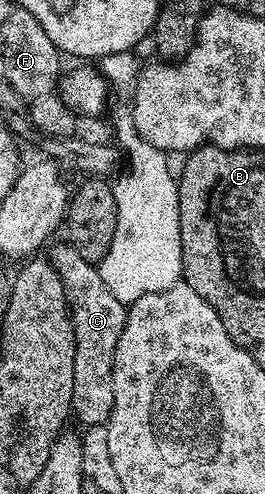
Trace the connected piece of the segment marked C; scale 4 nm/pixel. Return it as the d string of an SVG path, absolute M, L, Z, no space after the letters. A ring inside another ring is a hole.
M61 244L54 247L50 261L66 288L68 307L72 309L76 341L72 414L81 422L81 427L103 426L114 408L114 352L124 331L128 311L125 303L120 302L110 288L106 288L99 269L93 263L82 260L72 246Z

